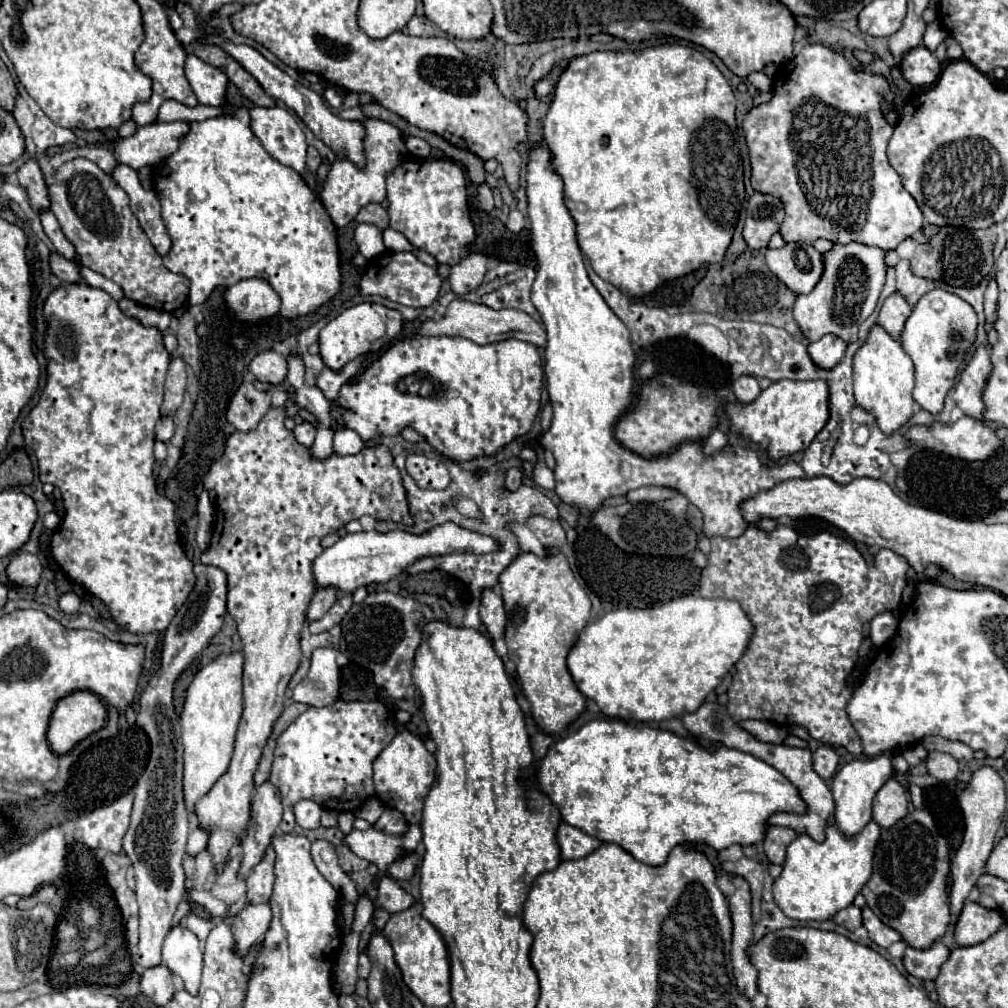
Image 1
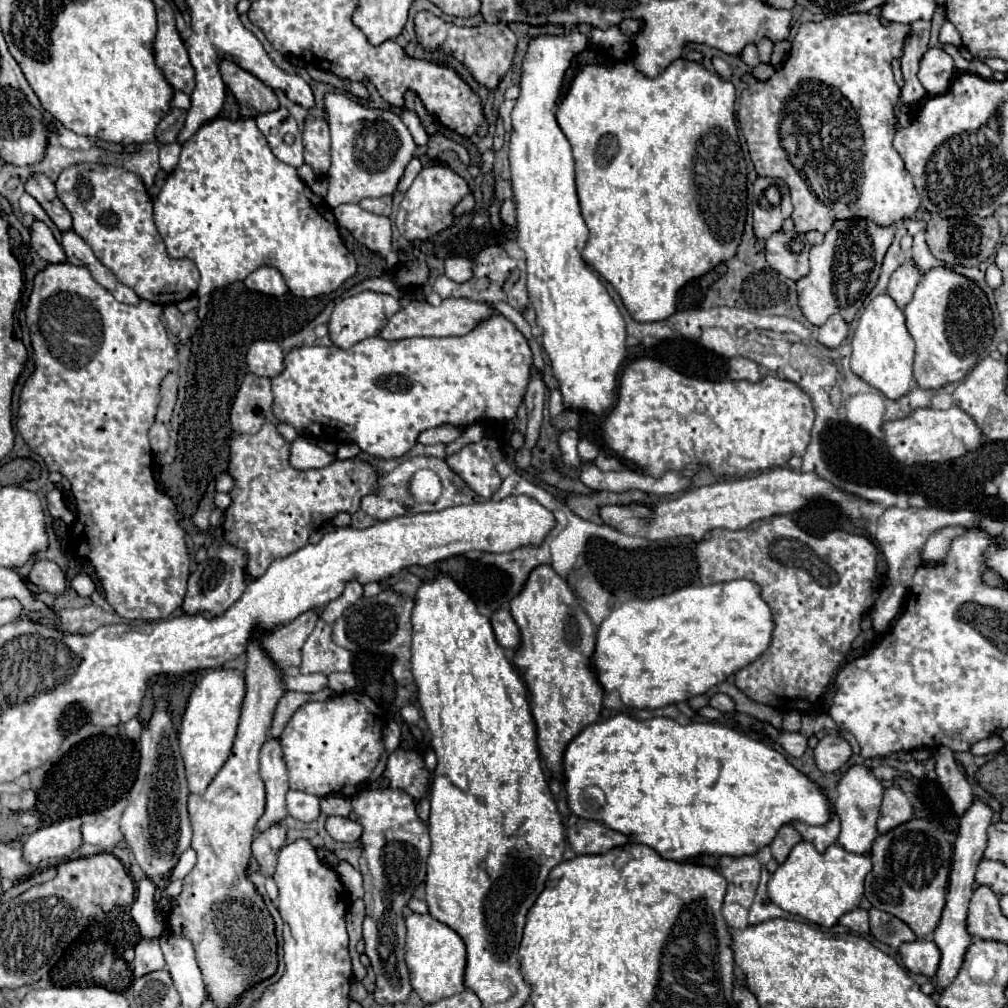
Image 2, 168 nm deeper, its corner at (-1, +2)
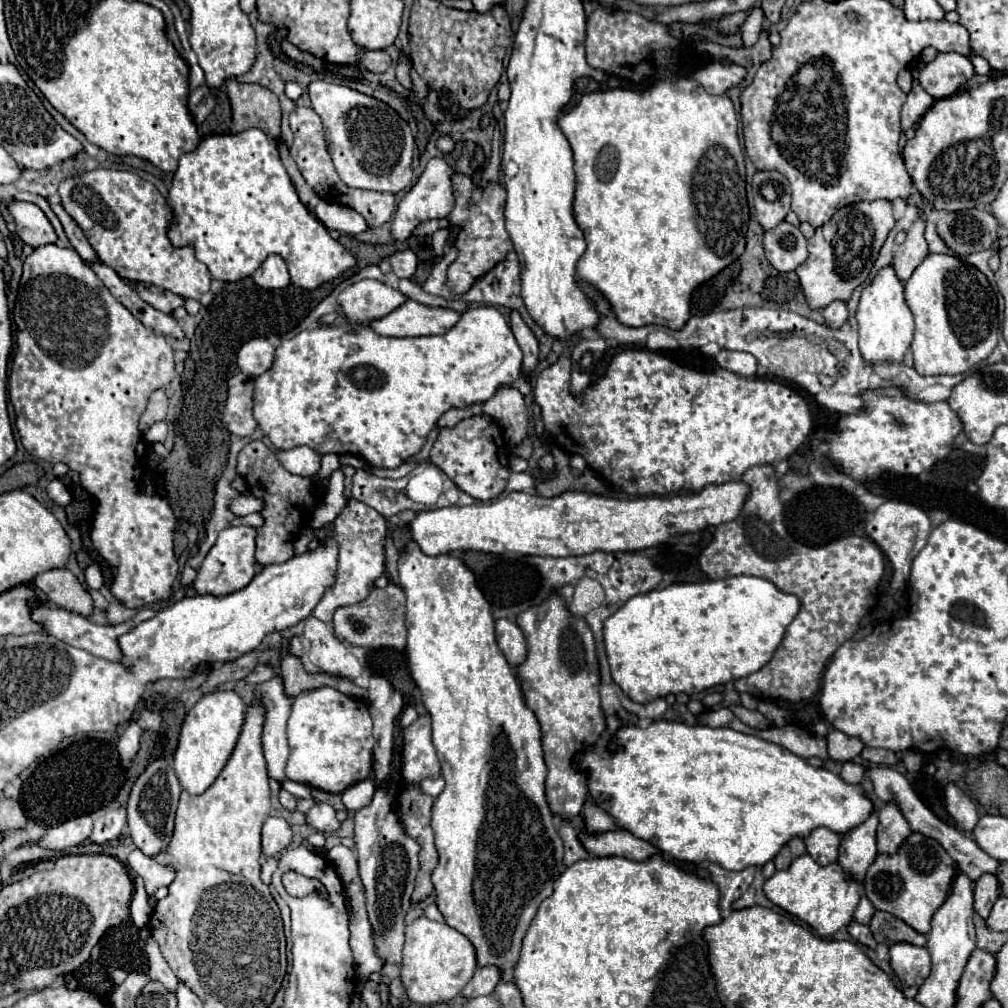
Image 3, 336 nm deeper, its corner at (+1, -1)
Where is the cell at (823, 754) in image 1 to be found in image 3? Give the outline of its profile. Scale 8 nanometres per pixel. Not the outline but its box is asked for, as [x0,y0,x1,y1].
[827,729,863,763]

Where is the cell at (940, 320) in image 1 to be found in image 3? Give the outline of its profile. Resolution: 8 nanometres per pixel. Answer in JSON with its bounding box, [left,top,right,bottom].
[905,255,999,375]

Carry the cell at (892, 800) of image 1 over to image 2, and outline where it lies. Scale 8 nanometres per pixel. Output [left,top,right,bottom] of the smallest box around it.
[877,786,913,834]

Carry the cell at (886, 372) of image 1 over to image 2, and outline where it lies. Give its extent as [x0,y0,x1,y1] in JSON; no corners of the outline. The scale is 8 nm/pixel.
[851,292,915,400]

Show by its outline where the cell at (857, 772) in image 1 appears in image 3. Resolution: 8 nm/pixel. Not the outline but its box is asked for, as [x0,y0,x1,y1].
[839,809,877,881]

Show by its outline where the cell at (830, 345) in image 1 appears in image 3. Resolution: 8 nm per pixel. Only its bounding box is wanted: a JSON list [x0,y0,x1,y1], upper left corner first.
[823,303,847,329]

